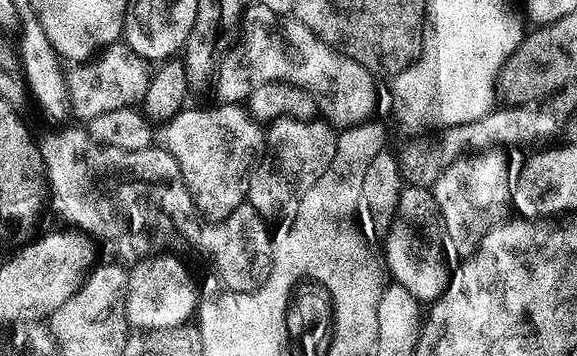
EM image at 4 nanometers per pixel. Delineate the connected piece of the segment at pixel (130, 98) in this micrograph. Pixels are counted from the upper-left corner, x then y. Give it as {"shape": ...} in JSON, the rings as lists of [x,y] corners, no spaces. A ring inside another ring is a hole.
{"shape":[[[123,41],[112,43],[91,61],[73,66],[67,72],[71,114],[77,115],[80,121],[87,121],[113,109],[136,107],[144,98],[149,78],[149,60],[138,57]]]}

